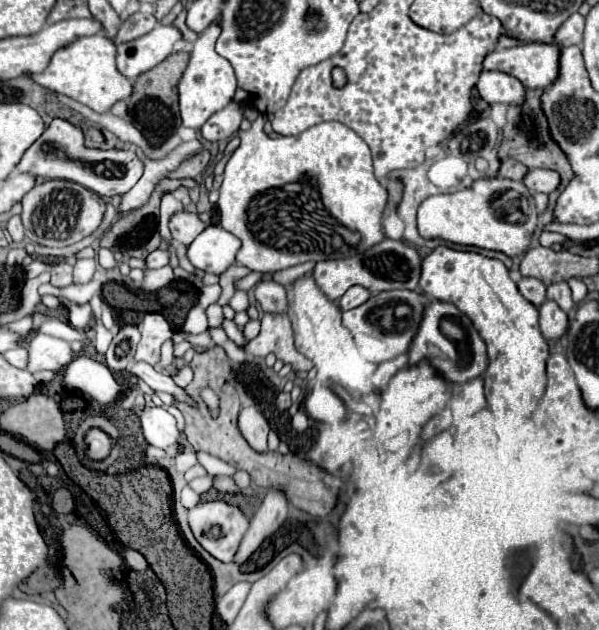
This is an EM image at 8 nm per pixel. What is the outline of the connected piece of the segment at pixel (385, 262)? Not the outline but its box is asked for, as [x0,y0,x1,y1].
[313,238,421,302]

